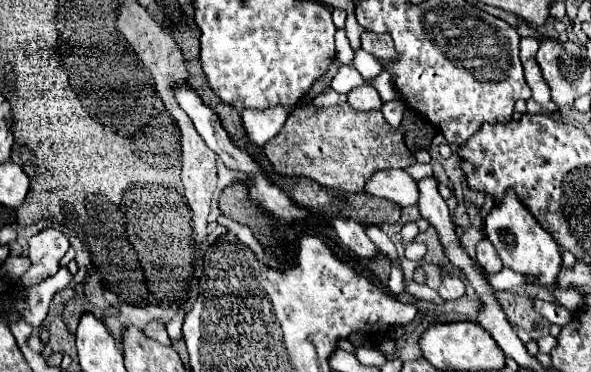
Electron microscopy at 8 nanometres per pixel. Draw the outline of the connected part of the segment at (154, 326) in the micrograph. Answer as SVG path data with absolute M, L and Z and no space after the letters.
M149 323L145 329L144 333L147 337L157 340L165 346L171 346L171 339L167 333L165 324L160 323Z

